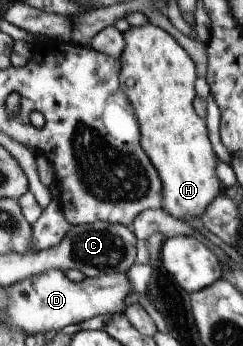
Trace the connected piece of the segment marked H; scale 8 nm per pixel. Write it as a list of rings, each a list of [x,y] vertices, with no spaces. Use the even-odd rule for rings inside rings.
[[[150,22],[140,26],[130,25],[121,35],[124,46],[118,58],[120,90],[132,105],[139,126],[139,145],[158,173],[161,182],[161,209],[178,220],[199,217],[208,202],[220,194],[222,184],[214,172],[217,156],[212,150],[205,122],[196,116],[193,109],[194,83],[197,79],[194,63],[165,29]]]

